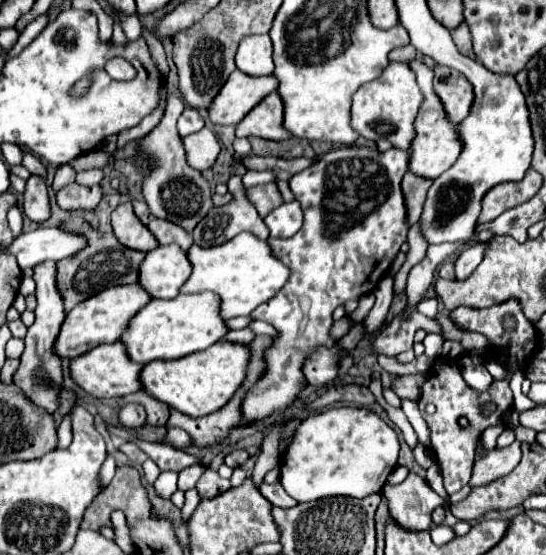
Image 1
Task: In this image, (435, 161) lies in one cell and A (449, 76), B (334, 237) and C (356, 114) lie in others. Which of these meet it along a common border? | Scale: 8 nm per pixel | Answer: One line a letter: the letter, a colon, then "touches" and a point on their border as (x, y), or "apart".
A: touches (440, 100)
B: touches (408, 160)
C: touches (419, 105)

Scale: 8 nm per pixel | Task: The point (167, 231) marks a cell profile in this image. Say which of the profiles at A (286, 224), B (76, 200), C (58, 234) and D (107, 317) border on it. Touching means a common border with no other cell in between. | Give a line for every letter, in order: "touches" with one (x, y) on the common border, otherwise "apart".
A: apart
B: apart
C: apart
D: apart

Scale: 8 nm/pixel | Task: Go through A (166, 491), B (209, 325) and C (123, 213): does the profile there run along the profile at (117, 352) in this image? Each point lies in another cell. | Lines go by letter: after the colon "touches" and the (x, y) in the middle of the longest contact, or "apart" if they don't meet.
A: apart
B: touches (128, 356)
C: apart

